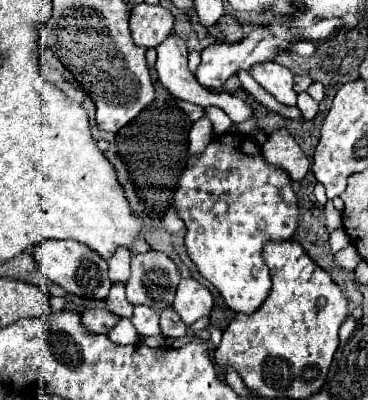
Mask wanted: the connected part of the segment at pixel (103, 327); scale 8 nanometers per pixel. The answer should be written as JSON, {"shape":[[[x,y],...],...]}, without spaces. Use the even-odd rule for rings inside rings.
{"shape":[[[86,309],[80,319],[90,333],[102,333],[102,335],[106,335],[118,323],[118,317],[110,315],[110,311],[106,309]]]}

